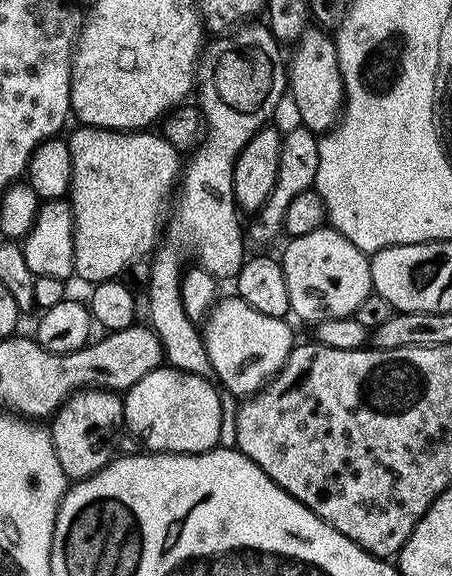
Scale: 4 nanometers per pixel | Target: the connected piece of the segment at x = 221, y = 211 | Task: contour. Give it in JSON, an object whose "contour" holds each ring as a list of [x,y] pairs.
{"contour":[[[250,22],[227,35],[214,38],[212,41],[214,43],[206,42],[204,44],[201,58],[197,64],[195,80],[195,103],[201,109],[206,132],[201,142],[188,156],[179,176],[179,194],[172,204],[171,214],[168,216],[167,226],[163,231],[163,238],[155,248],[157,260],[149,263],[147,288],[147,294],[149,294],[147,323],[162,343],[162,353],[166,362],[174,369],[204,378],[213,375],[213,366],[210,364],[210,358],[207,357],[202,332],[198,328],[197,331],[193,328],[196,327],[194,320],[187,317],[181,300],[183,268],[192,261],[214,279],[224,281],[224,279],[232,280],[236,277],[239,269],[244,265],[247,258],[247,250],[245,251],[247,235],[243,230],[243,223],[241,227],[240,217],[242,218],[242,216],[239,214],[237,202],[233,200],[233,166],[243,145],[247,145],[247,141],[251,141],[251,137],[255,137],[257,130],[272,120],[269,118],[276,113],[281,98],[284,100],[287,95],[287,59],[285,55],[281,56],[282,44],[277,42],[277,38],[271,34],[264,22]]]}

